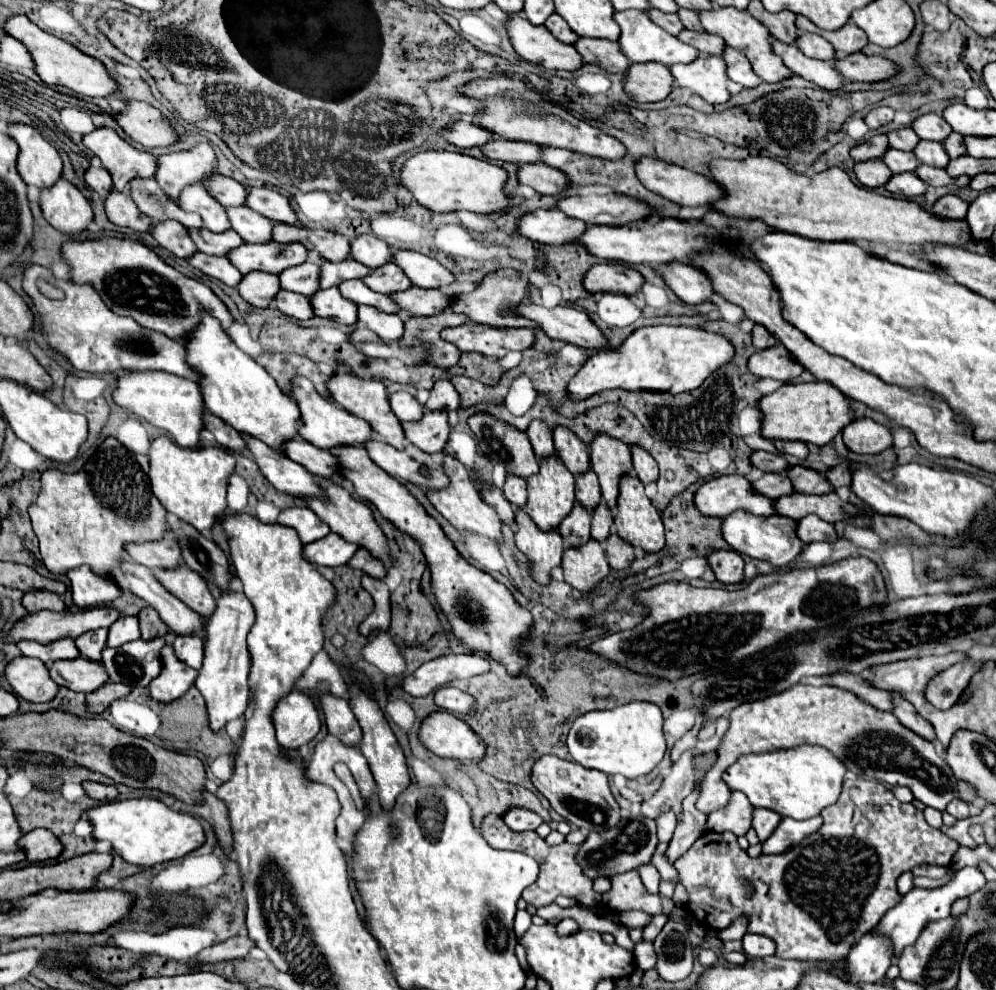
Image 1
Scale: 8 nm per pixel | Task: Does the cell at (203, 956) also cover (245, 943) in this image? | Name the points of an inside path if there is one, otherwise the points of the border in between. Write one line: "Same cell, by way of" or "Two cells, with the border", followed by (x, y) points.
Same cell, by way of (225, 951)

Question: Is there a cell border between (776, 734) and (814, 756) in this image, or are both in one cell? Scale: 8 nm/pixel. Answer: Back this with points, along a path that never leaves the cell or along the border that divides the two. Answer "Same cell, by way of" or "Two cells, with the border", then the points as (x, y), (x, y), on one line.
Two cells, with the border (731, 791), (723, 782), (722, 775), (741, 756), (752, 753), (771, 753), (804, 745), (825, 747), (833, 753), (833, 756), (842, 759), (849, 773)

